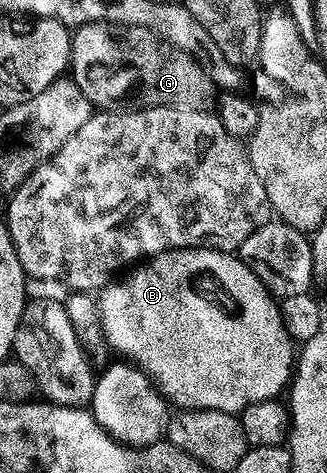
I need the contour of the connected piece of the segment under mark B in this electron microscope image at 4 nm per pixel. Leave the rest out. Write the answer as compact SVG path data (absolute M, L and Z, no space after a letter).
M170 249L167 253L150 256L144 263L130 268L125 275L126 277L122 281L110 280L109 284L100 290L97 297L97 311L101 316L105 344L114 354L118 353L121 356L118 358L132 363L142 373L145 373L170 406L176 407L178 410L210 409L211 411L240 415L251 403L271 401L280 398L286 392L295 368L295 343L289 338L283 327L280 304L269 292L269 288L243 264L240 256L223 253L220 249Z

